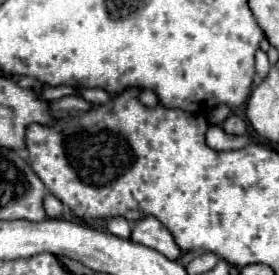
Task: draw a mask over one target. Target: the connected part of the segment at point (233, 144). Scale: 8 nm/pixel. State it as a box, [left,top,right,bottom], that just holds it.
[206,124,250,150]

